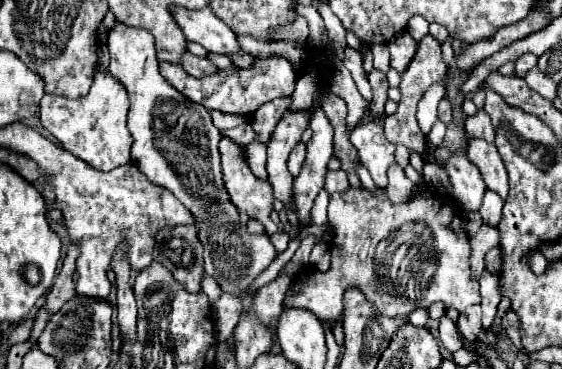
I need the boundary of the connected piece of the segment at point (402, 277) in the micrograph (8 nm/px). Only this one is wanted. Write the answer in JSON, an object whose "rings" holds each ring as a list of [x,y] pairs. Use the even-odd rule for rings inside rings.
{"rings":[[[349,187],[345,193],[331,195],[329,225],[335,229],[331,239],[331,267],[329,271],[313,269],[307,285],[301,281],[301,289],[295,281],[295,295],[291,295],[289,287],[283,305],[287,309],[311,309],[311,313],[315,313],[325,325],[329,325],[329,329],[333,329],[333,323],[343,317],[343,295],[349,287],[359,289],[369,303],[415,303],[415,309],[441,301],[447,307],[453,305],[463,311],[469,305],[481,303],[479,277],[471,275],[471,245],[469,237],[463,231],[461,217],[447,197],[435,197],[437,193],[429,195],[431,197],[413,197],[411,201],[401,205],[393,205],[383,189],[369,193],[367,189]]]}

